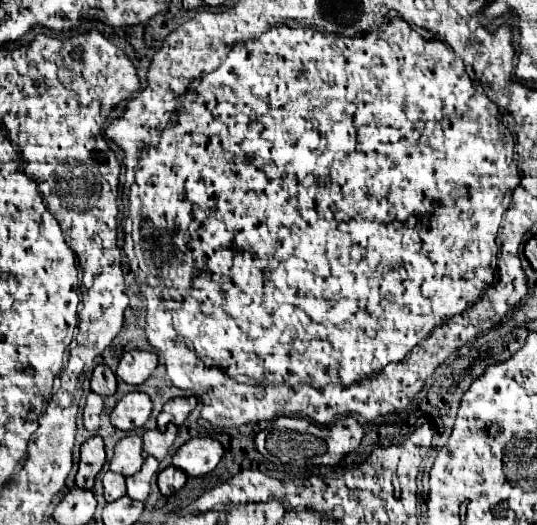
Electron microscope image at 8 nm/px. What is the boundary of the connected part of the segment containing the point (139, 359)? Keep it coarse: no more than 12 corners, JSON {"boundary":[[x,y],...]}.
{"boundary":[[127,351],[117,377],[145,383],[157,367],[157,353]]}

